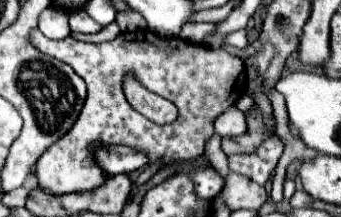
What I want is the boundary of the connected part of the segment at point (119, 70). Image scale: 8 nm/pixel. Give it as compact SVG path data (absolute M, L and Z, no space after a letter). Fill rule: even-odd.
M34 30L30 40L44 54L70 64L88 84L88 98L78 122L62 142L46 150L36 162L38 182L50 194L68 194L100 186L106 176L94 162L90 148L102 142L140 149L147 154L150 163L157 159L163 164L196 160L204 154L204 144L214 134L214 118L234 106L246 92L246 68L238 56L230 56L224 48L204 48L202 44L190 44L179 37L160 38L150 32L122 32L112 42L88 44L74 38L50 40L40 30ZM126 74L134 74L144 88L158 92L162 98L176 104L178 118L172 124L160 126L136 112L122 88Z

